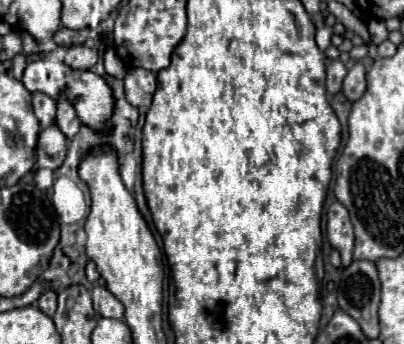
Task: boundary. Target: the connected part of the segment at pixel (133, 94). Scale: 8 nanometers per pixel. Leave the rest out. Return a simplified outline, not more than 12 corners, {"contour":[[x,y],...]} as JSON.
{"contour":[[130,69],[124,77],[128,103],[150,107],[156,75]]}

